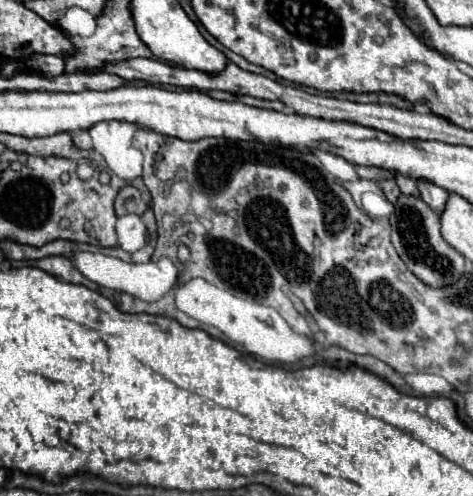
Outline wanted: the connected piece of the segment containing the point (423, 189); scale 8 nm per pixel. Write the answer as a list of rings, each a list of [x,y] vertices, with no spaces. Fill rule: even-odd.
[[[418,179],[416,181],[416,187],[420,191],[420,197],[436,211],[442,211],[444,209],[444,201],[448,199],[448,193],[444,189],[440,189],[438,185],[430,183],[430,181],[424,181],[424,179]]]

